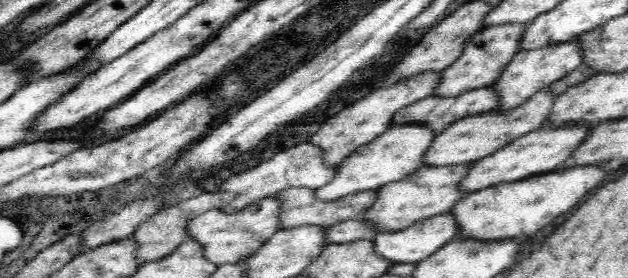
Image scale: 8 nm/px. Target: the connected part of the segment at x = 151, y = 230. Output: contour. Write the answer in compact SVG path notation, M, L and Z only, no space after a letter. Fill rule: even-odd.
M203 192L202 195L198 195L194 199L186 199L179 204L164 208L164 211L158 212L156 215L152 214L138 225L135 233L131 236L138 242L138 249L136 249L134 255L137 255L139 259L146 262L167 256L182 242L190 239L185 231L185 227L193 217L210 210L221 209L227 203L228 198L223 193Z

